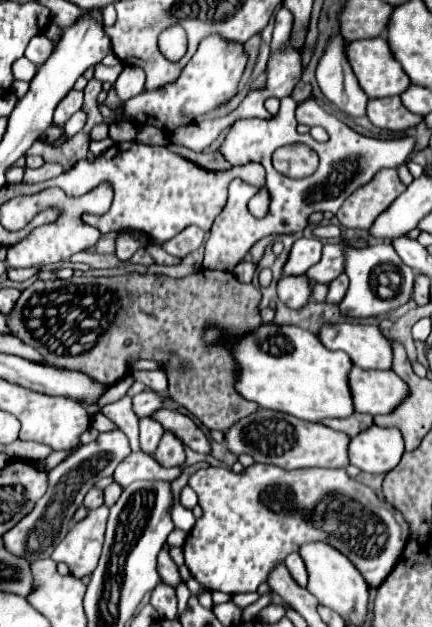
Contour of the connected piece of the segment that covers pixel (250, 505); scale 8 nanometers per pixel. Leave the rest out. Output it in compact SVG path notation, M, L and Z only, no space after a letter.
M253 464L241 474L235 474L229 468L209 466L193 472L187 484L199 496L203 518L195 522L185 540L185 564L191 576L207 590L219 590L225 594L257 592L257 586L267 582L269 570L277 562L285 560L287 554L297 552L301 544L317 540L323 540L343 552L359 568L369 586L379 586L401 558L405 540L409 538L409 524L403 520L401 512L397 512L385 500L377 498L369 486L349 478L345 468L283 470L269 464Z

